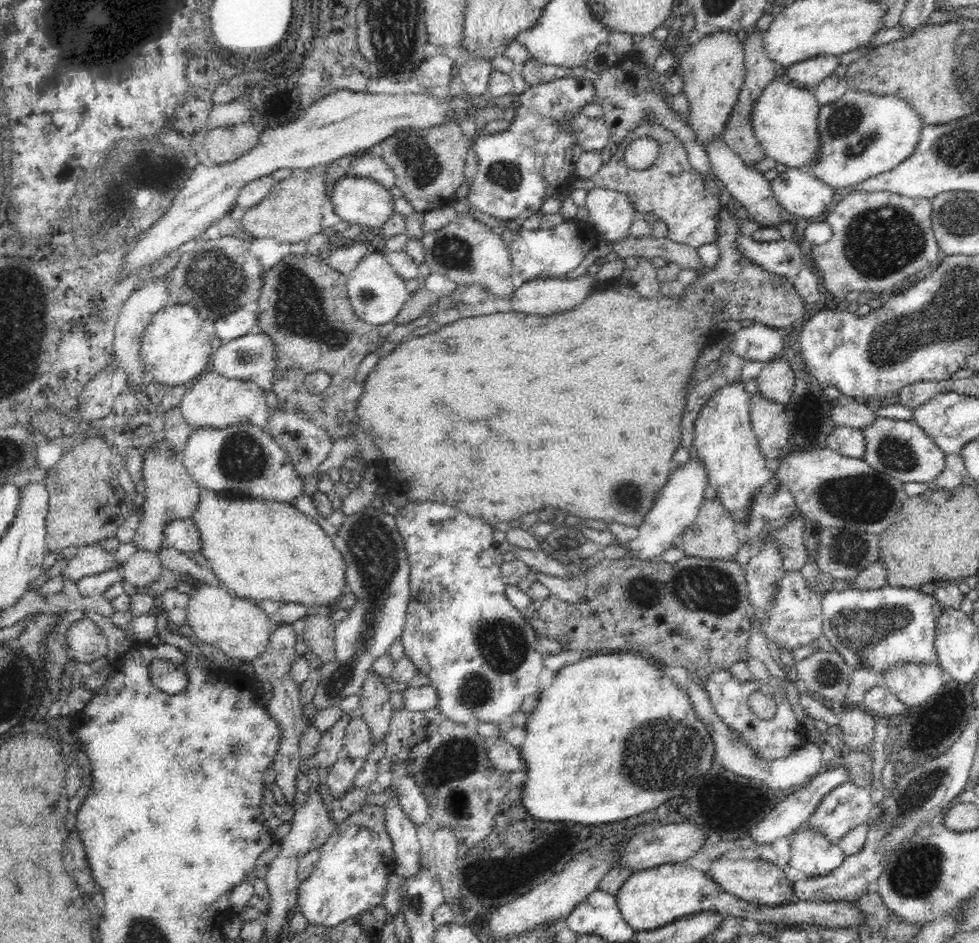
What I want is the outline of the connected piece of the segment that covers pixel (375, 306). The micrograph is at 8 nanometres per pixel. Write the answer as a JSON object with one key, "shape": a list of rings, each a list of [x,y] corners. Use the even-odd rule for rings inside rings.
{"shape":[[[372,252],[363,256],[358,266],[347,276],[346,290],[350,303],[354,307],[354,313],[365,323],[376,326],[392,322],[411,295],[406,290],[404,279],[394,272],[384,252]]]}

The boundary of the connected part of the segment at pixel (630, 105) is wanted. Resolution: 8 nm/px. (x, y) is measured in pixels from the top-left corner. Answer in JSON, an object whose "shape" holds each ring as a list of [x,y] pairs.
{"shape":[[[642,54],[626,56],[626,58],[618,60],[614,66],[600,70],[600,72],[593,72],[585,66],[564,68],[552,64],[542,64],[533,58],[526,59],[520,69],[523,72],[526,88],[536,86],[536,84],[546,84],[546,82],[552,82],[552,80],[558,80],[558,78],[572,78],[572,76],[581,80],[590,80],[594,84],[596,90],[594,103],[602,106],[602,117],[609,130],[608,144],[600,152],[604,165],[608,164],[614,154],[613,152],[626,141],[630,132],[636,130],[642,123],[656,119],[658,125],[672,131],[680,139],[687,150],[687,157],[693,171],[701,177],[712,177],[712,166],[708,161],[708,153],[704,150],[702,144],[696,140],[694,129],[688,126],[683,116],[669,108],[662,98],[661,89],[665,86],[664,78],[655,71],[652,72],[648,69],[646,59]]]}

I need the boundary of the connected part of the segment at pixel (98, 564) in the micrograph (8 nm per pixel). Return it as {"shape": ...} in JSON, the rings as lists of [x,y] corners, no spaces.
{"shape":[[[97,544],[84,545],[76,552],[76,557],[68,562],[68,566],[62,571],[63,576],[76,583],[80,578],[92,575],[102,575],[106,570],[115,569],[116,556],[112,552],[106,552]]]}

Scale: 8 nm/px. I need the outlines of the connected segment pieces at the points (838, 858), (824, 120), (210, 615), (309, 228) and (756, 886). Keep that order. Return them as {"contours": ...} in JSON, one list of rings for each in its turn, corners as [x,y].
{"contours":[[[[802,823],[792,832],[790,852],[789,866],[808,877],[827,875],[845,859],[844,851],[836,843],[808,823]]],[[[848,89],[838,100],[819,108],[817,129],[820,137],[820,153],[822,154],[817,156],[817,161],[809,164],[805,170],[830,188],[849,190],[850,187],[864,179],[881,175],[882,172],[896,168],[906,160],[906,157],[912,156],[918,146],[923,124],[920,115],[916,114],[905,100],[895,96],[880,96]]],[[[208,583],[196,584],[191,594],[186,622],[198,638],[198,643],[217,646],[232,659],[253,661],[268,648],[273,634],[265,604],[238,597],[224,586],[210,586]]],[[[328,166],[294,172],[287,178],[274,183],[266,198],[255,207],[243,211],[238,225],[239,233],[250,238],[269,238],[280,243],[297,244],[307,242],[309,238],[322,232],[320,222],[326,207],[328,186],[324,180]]],[[[720,857],[711,862],[710,869],[706,873],[722,890],[751,903],[769,907],[793,903],[797,900],[793,893],[793,882],[786,877],[784,869],[778,867],[776,863],[770,863],[762,858],[732,861]]]]}

